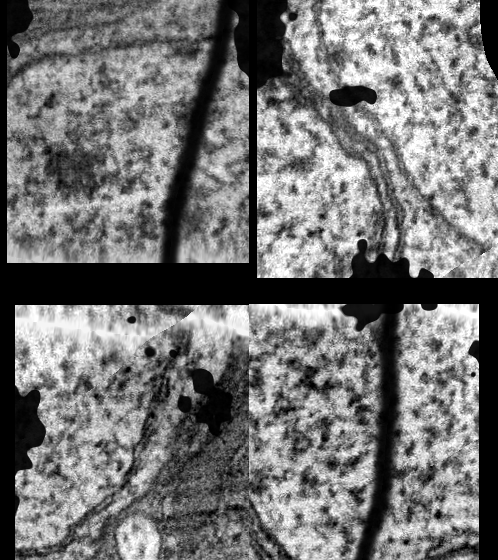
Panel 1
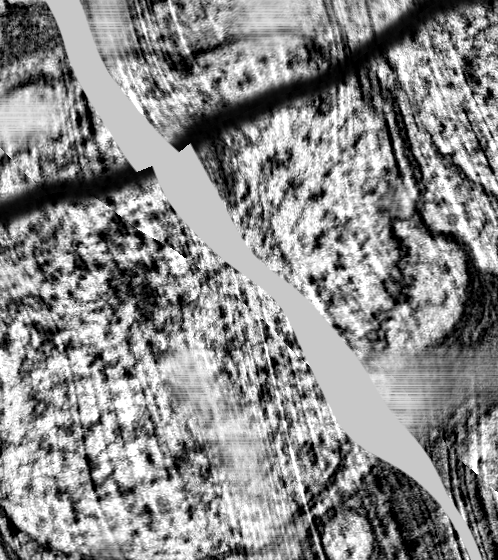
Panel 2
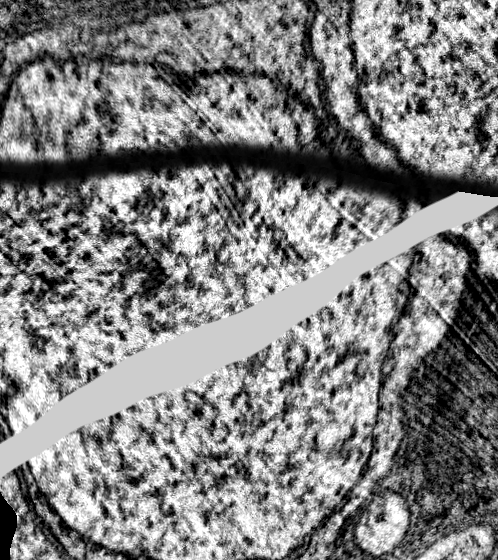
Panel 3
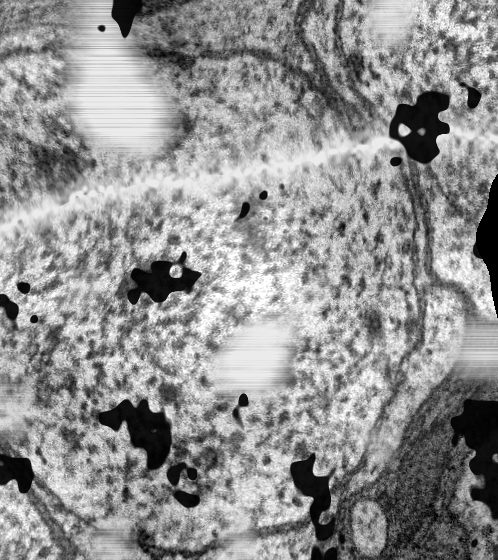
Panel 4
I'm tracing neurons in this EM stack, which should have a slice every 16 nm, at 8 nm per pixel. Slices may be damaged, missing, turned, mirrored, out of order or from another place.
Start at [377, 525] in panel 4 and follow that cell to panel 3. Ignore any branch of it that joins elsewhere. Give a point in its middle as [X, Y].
[383, 522]

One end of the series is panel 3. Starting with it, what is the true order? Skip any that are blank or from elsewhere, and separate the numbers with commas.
3, 2, 1, 4

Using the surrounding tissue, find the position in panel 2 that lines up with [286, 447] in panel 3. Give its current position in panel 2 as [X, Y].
[263, 434]

